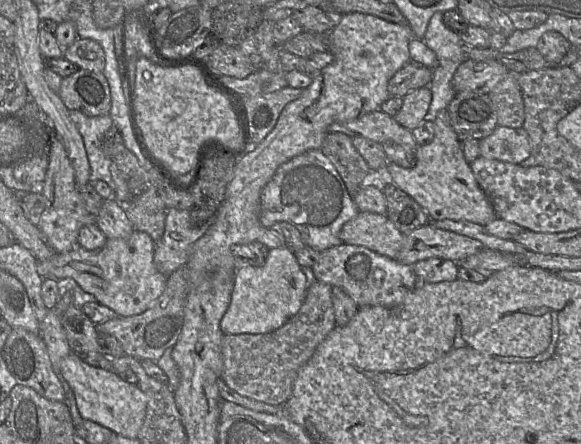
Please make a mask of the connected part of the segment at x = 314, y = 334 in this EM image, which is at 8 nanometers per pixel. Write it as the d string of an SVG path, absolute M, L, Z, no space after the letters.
M315 281L308 286L301 308L279 329L264 334L224 335L221 343L224 369L221 379L239 395L273 406L283 406L291 397L299 369L312 357L317 346L336 327L332 286Z

